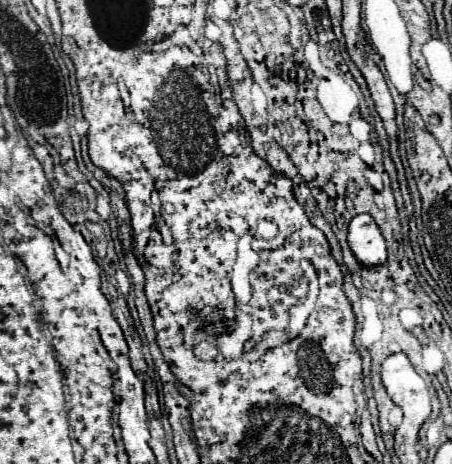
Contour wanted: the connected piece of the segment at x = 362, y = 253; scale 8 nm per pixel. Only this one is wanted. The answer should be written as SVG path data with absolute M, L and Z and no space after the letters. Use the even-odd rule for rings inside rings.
M367 213L355 215L351 219L351 223L349 223L349 245L355 253L355 257L359 259L359 263L365 267L381 265L387 259L385 239L383 239L377 223L373 221L373 217Z

